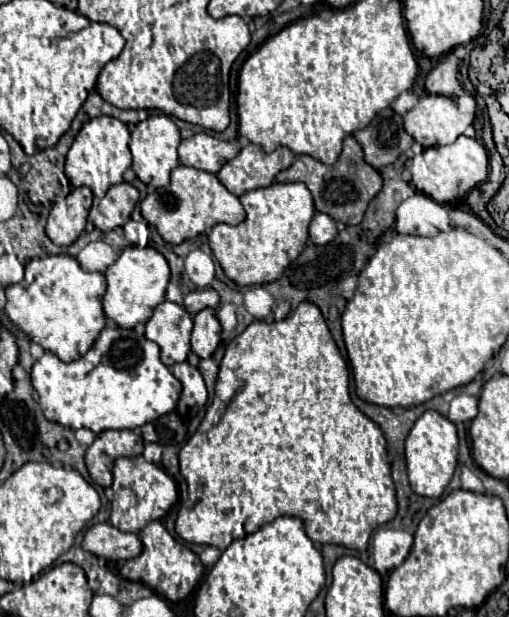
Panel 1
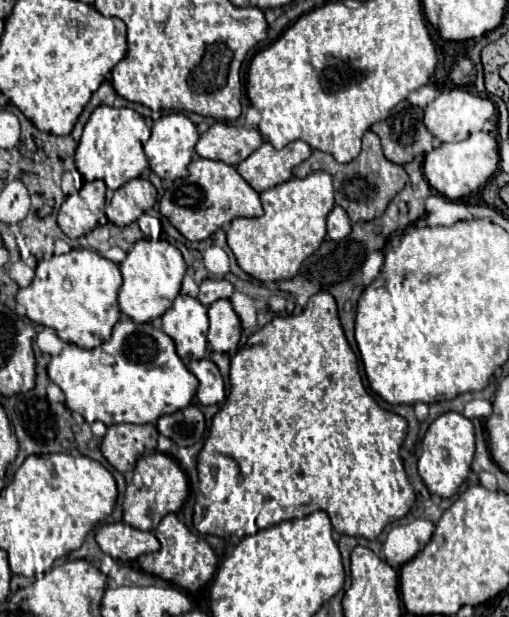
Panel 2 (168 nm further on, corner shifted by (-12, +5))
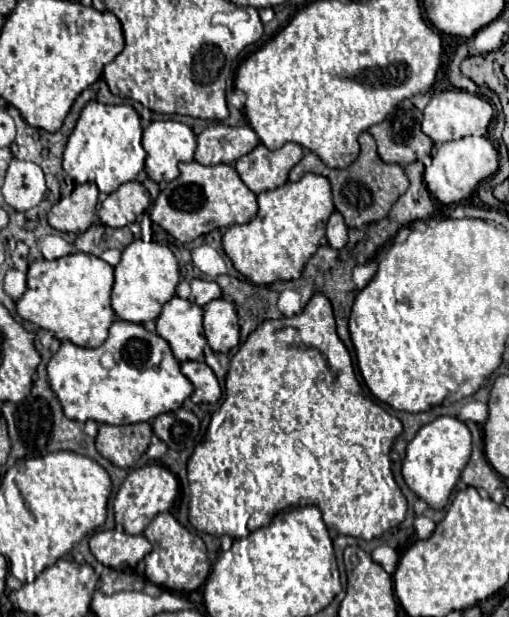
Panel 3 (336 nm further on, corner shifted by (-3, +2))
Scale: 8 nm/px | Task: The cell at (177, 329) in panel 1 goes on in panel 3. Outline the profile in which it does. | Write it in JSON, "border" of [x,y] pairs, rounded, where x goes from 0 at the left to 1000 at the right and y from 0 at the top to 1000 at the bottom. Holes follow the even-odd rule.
{"border":[[[340,480],[308,515],[308,541],[332,554],[352,587],[399,580],[407,558],[399,541],[399,499]]]}

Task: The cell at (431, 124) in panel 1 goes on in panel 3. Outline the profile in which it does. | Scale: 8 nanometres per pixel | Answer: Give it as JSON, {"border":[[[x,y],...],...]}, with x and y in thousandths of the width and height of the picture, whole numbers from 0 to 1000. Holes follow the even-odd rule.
{"border":[[[874,146],[847,159],[839,175],[831,178],[831,214],[859,233],[859,230],[882,230],[902,227],[910,220],[921,220],[937,214],[941,207],[957,207],[969,191],[969,175],[957,162],[941,159],[937,152],[921,152],[914,146]]]}

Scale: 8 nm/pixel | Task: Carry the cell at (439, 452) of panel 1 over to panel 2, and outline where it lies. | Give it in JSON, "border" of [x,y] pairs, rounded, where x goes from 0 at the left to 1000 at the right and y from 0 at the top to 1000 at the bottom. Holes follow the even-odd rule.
{"border":[[[880,666],[849,682],[829,715],[829,737],[821,744],[821,767],[845,799],[864,806],[888,806],[923,767],[931,741],[931,689],[908,669]]]}

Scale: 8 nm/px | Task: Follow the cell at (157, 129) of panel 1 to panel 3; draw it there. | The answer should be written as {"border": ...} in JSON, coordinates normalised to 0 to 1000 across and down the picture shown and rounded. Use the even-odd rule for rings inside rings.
{"border":[[[308,194],[281,211],[281,240],[289,246],[289,285],[305,295],[336,295],[352,285],[348,266],[379,259],[387,220],[367,201]]]}

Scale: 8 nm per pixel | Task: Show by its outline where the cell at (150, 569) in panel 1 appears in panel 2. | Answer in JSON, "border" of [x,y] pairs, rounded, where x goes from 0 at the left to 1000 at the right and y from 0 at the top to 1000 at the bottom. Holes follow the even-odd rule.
{"border":[[[326,835],[314,851],[303,857],[306,874],[314,877],[314,890],[291,900],[279,900],[271,906],[271,916],[279,925],[299,929],[318,935],[322,942],[350,948],[361,958],[389,958],[405,945],[417,942],[424,922],[428,922],[428,903],[417,893],[417,887],[405,880],[405,874],[381,867],[369,861],[369,854],[346,838],[346,835]]]}

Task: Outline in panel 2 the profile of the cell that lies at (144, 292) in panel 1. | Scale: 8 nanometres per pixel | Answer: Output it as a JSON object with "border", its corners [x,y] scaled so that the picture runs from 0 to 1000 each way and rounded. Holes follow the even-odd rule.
{"border":[[[275,387],[251,407],[251,417],[236,426],[236,442],[244,449],[244,459],[232,472],[236,504],[251,511],[263,524],[287,524],[306,514],[318,514],[322,504],[338,494],[346,478],[354,475],[365,426],[358,420],[358,410],[330,391]]]}

